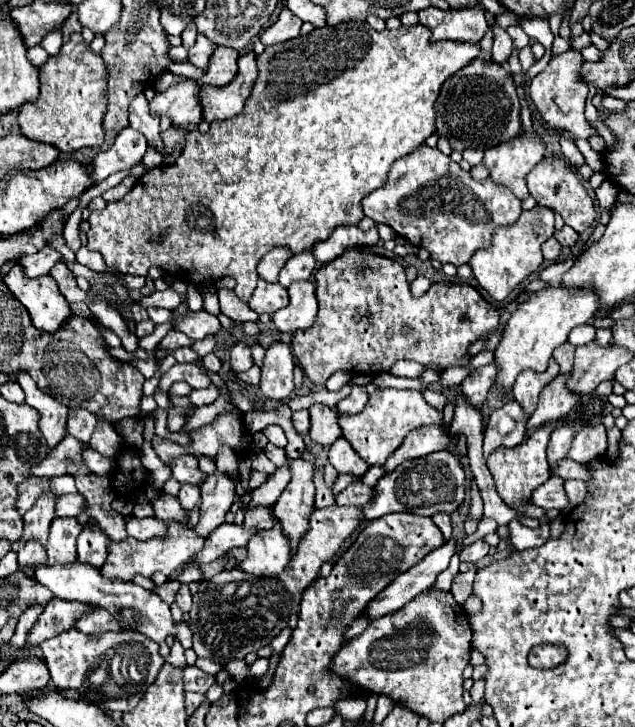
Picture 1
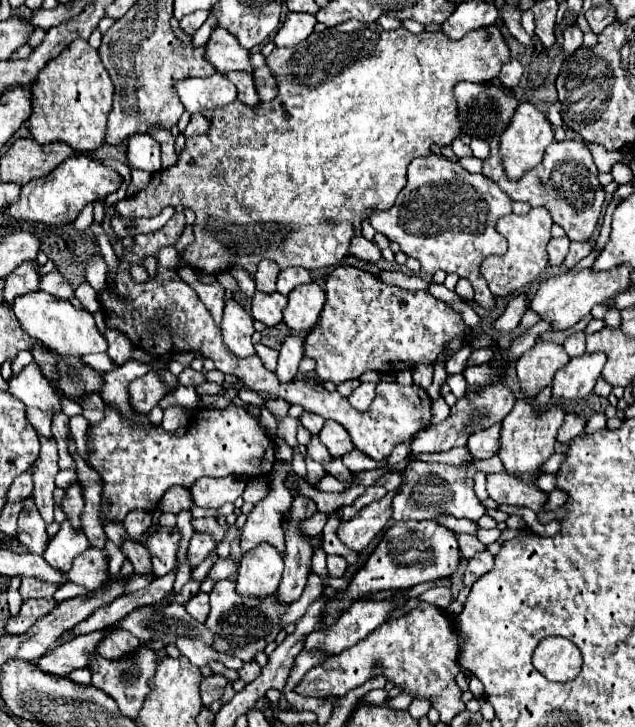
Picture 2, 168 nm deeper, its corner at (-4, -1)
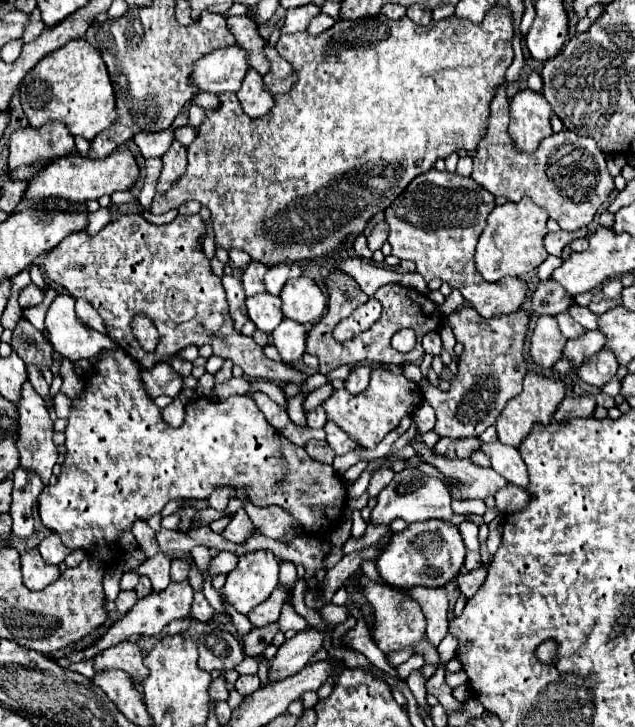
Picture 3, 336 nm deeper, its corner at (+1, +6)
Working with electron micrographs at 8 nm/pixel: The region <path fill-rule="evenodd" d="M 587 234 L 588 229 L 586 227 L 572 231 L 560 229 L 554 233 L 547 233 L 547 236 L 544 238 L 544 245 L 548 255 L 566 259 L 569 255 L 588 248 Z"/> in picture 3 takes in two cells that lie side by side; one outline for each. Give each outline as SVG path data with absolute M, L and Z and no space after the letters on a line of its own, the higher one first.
M586 227L577 228L572 231L560 229L554 233L547 233L544 238L544 245L548 252L548 255L561 257L562 250L569 243L573 243L575 240L584 239L588 234Z
M587 238L575 240L573 243L569 243L568 246L565 246L565 248L563 248L561 257L562 259L566 259L568 258L569 255L584 251L587 248L588 248Z

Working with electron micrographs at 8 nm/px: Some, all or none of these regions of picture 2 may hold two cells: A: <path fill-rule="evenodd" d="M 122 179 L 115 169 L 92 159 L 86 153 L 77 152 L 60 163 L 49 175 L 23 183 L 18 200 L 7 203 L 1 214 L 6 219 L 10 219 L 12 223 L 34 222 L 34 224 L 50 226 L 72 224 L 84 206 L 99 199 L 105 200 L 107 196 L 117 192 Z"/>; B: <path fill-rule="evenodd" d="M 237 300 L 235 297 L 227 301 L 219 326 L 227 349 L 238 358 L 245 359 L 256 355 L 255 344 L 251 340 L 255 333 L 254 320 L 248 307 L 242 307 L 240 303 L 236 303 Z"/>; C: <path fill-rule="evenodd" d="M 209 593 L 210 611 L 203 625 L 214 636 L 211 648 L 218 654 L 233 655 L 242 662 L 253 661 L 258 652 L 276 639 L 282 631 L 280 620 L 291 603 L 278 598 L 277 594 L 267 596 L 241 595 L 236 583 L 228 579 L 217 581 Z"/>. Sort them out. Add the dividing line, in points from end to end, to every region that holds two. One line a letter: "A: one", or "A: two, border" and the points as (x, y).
A: one
B: one
C: one

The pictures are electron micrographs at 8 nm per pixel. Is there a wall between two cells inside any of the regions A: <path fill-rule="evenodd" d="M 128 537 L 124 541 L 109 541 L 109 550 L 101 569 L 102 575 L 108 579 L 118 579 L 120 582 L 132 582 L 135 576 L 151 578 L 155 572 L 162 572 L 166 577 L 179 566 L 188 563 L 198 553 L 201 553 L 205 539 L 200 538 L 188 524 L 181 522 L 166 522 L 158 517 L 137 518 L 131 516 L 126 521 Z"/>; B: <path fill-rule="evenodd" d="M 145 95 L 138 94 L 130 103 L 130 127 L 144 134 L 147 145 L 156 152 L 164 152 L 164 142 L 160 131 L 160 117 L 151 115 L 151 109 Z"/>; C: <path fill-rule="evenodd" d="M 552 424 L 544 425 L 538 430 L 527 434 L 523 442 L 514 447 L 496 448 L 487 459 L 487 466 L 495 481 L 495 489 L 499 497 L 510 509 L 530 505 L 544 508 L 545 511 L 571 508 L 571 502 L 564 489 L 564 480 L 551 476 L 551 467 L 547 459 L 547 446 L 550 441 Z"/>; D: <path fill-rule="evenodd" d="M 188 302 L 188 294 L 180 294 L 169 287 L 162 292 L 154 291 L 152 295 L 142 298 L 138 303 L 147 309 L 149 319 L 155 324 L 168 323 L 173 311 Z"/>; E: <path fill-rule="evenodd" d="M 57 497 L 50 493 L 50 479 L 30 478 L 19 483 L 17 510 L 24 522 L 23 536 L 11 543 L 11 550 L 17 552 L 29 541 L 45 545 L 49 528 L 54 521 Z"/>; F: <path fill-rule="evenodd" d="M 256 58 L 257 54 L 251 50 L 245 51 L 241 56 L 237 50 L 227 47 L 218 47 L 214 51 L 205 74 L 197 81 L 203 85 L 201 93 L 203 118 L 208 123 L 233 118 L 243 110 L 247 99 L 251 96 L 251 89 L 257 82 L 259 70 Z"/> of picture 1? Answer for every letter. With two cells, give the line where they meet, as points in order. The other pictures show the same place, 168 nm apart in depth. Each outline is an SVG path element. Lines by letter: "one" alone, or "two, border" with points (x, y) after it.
A: two, border (168, 523), (166, 534), (163, 537), (144, 540), (128, 537)
B: one
C: two, border (551, 476), (532, 492), (530, 497), (531, 503)
D: two, border (146, 308), (149, 305), (156, 305), (172, 311)
E: two, border (49, 492), (44, 492), (23, 515)
F: two, border (239, 55), (236, 62), (237, 72), (229, 83), (223, 86), (203, 85)

